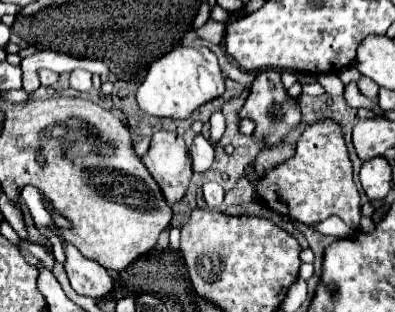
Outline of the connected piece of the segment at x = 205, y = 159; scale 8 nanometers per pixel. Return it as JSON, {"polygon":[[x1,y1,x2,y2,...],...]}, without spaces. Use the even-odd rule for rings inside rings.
{"polygon":[[196,135,194,143,190,147,190,159,192,159,192,169,196,173,204,173,212,161,214,161,214,147,208,143,204,135]]}

